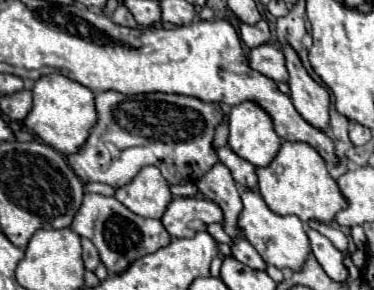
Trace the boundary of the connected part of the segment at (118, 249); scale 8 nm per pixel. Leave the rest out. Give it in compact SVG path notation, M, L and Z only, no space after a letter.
M85 194L85 200L71 224L71 230L75 230L83 238L89 238L97 246L101 262L111 274L117 274L117 270L125 270L129 262L135 262L137 258L151 254L171 242L171 236L161 220L137 216L117 198L107 198L101 194Z

